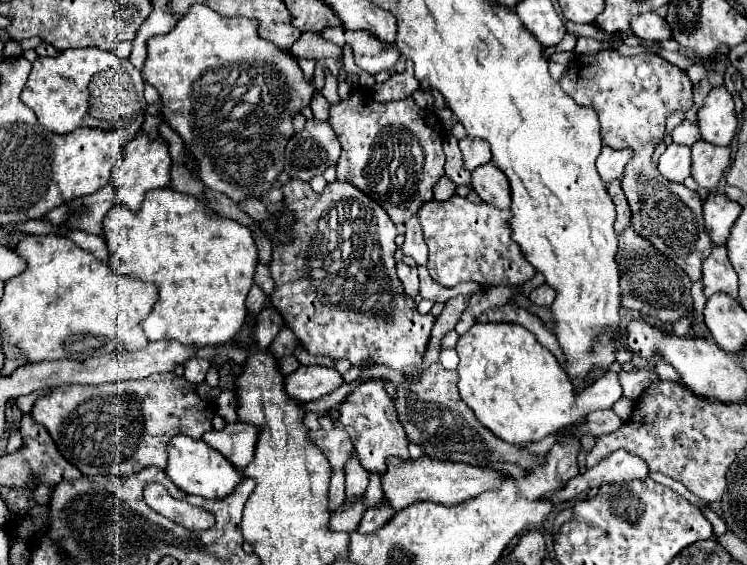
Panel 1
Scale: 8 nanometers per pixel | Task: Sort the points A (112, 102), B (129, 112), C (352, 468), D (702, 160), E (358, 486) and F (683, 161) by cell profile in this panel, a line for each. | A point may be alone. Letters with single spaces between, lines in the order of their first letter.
A B
C E
D
F

